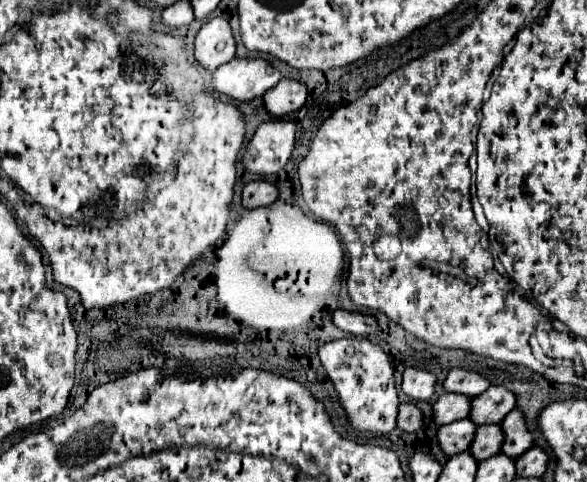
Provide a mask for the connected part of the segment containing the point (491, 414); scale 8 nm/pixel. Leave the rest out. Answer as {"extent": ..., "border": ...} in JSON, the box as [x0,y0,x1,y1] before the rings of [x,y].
{"extent":[471,386,515,426],"border":[[[489,386],[483,394],[473,398],[471,408],[471,420],[477,426],[499,424],[503,416],[515,408],[515,394],[503,386]]]}

